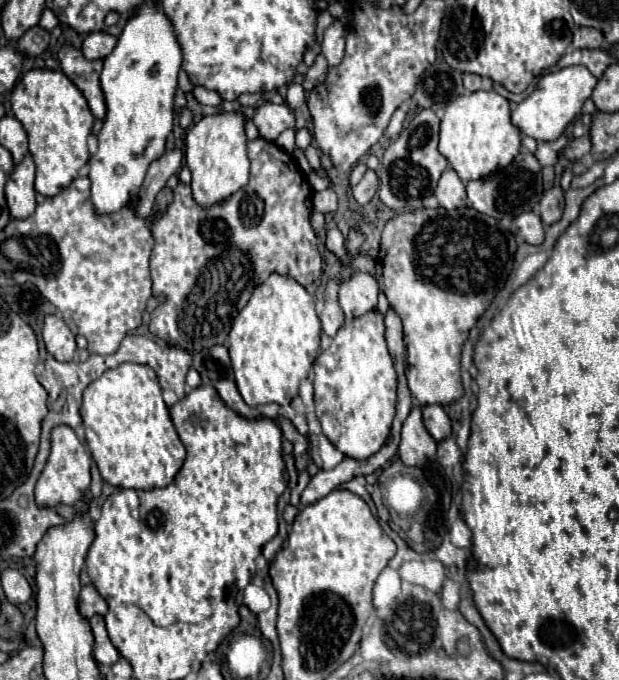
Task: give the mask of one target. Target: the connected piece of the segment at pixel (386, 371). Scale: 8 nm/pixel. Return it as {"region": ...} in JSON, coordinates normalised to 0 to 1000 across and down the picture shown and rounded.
{"region":[[[609,456],[561,471],[506,538],[509,609],[522,638],[544,662],[577,676],[590,676],[616,662],[638,615],[641,547],[619,491],[619,462]]]}

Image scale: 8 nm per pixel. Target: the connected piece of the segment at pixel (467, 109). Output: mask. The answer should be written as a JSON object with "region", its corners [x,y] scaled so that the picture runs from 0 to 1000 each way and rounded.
{"region":[[[754,135],[719,159],[719,171],[712,176],[709,224],[722,232],[729,247],[751,271],[822,244],[822,238],[838,226],[838,218],[842,197],[826,182],[822,150],[803,135]]]}

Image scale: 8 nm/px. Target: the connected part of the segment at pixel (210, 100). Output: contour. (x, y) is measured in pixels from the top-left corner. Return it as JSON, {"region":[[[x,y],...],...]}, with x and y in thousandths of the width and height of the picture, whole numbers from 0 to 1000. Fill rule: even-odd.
{"region":[[[317,126],[312,131],[312,140],[320,150],[330,154],[354,156],[359,151],[359,144],[351,135],[334,132],[326,126]]]}

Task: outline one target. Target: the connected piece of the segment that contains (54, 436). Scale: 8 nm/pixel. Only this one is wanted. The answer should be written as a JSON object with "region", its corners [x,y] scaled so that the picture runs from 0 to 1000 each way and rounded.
{"region":[[[99,624],[89,626],[82,635],[82,668],[79,676],[60,706],[57,715],[57,738],[60,744],[89,744],[89,741],[111,741],[118,744],[124,735],[134,732],[134,724],[144,718],[147,709],[147,697],[144,697],[144,685],[147,685],[147,671],[137,662],[137,656],[128,650],[128,644],[121,641],[118,629]]]}

